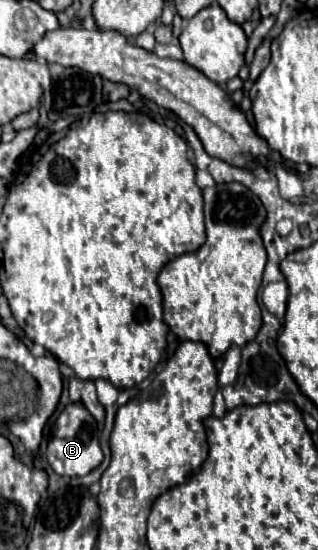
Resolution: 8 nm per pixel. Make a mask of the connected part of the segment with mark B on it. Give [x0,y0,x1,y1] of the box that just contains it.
[48,403,102,475]

